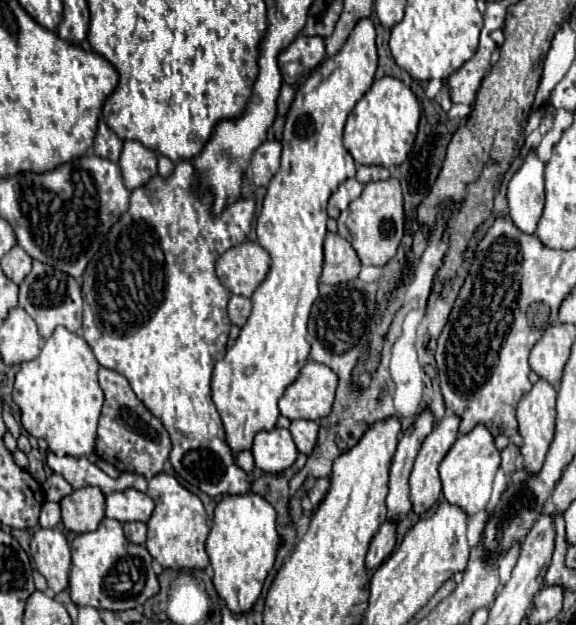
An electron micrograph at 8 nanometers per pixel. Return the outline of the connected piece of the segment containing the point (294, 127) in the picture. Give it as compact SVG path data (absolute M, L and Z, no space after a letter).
M369 17L357 21L347 41L339 49L337 55L327 57L297 89L297 95L287 113L287 121L283 127L283 155L281 167L273 175L267 195L263 201L263 209L257 217L257 239L259 245L271 255L271 269L265 281L257 287L251 297L253 313L241 329L239 339L231 349L227 349L225 357L217 361L213 369L211 389L213 403L221 415L225 427L225 441L237 457L243 451L253 447L253 439L261 431L273 431L279 419L279 399L285 395L285 389L299 379L301 369L309 361L311 345L307 341L307 321L309 311L315 299L319 297L319 277L323 267L323 239L325 239L325 221L327 221L327 199L349 177L355 177L355 161L349 151L343 147L343 127L345 119L355 107L355 103L367 93L373 83L377 71L377 45L375 45L375 25Z

